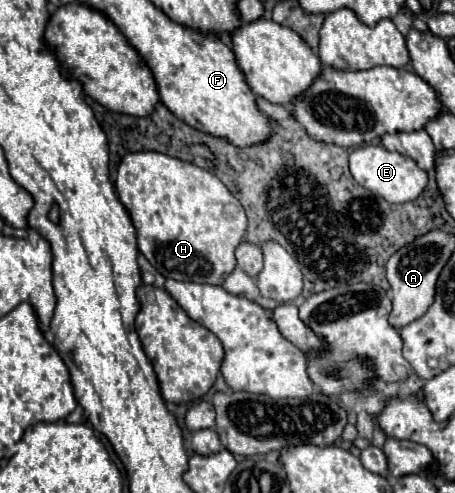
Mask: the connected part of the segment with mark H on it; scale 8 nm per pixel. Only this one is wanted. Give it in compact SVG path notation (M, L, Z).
M132 152L118 166L116 194L132 216L140 252L166 278L222 284L234 270L234 250L246 234L246 214L236 196L208 170L160 152Z

